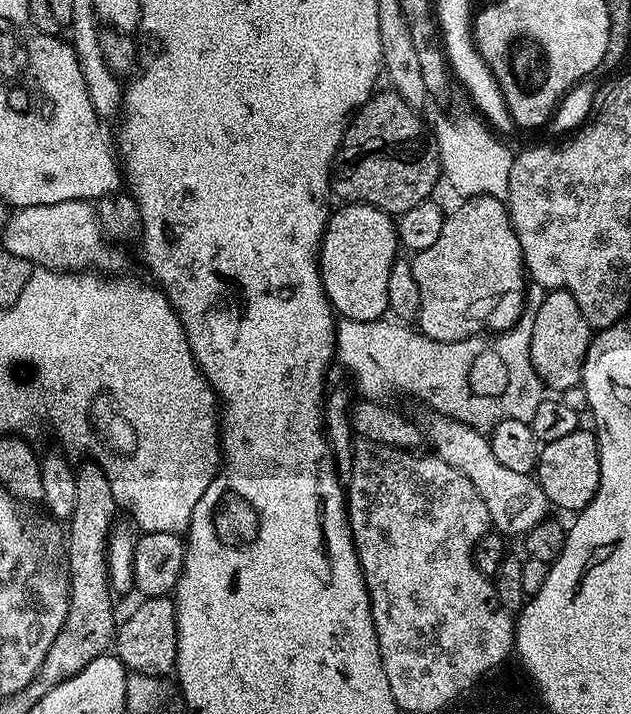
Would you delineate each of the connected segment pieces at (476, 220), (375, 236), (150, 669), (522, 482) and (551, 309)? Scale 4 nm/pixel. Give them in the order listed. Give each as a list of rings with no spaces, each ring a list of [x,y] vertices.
[[[473,196],[465,199],[464,204],[460,204],[456,209],[449,211],[444,217],[444,225],[442,226],[442,238],[438,238],[438,242],[434,242],[434,246],[430,246],[430,250],[422,250],[415,253],[411,257],[410,263],[414,270],[414,278],[418,278],[418,286],[422,290],[422,306],[418,317],[419,331],[425,336],[429,336],[431,340],[438,342],[450,343],[452,340],[471,340],[473,336],[481,335],[485,331],[484,328],[492,320],[493,333],[499,334],[507,328],[513,328],[521,316],[526,312],[526,269],[524,266],[524,251],[520,249],[520,243],[516,237],[516,231],[512,229],[512,218],[508,214],[508,205],[503,199],[496,196]]]
[[[345,203],[331,213],[328,225],[324,228],[324,239],[320,242],[320,277],[324,293],[333,309],[345,321],[378,320],[388,312],[386,286],[390,282],[390,270],[398,259],[398,241],[396,239],[396,220],[389,213],[372,204]]]
[[[171,595],[150,596],[139,601],[141,604],[119,621],[115,632],[114,655],[120,659],[125,669],[132,674],[167,677],[176,666],[176,602]]]
[[[428,414],[422,421],[422,429],[425,441],[429,445],[432,443],[431,451],[440,456],[446,466],[454,466],[458,474],[466,474],[466,478],[474,482],[482,502],[486,502],[488,519],[496,532],[508,538],[520,538],[534,530],[534,526],[538,526],[543,520],[549,519],[550,505],[539,480],[529,474],[506,470],[506,466],[502,466],[502,462],[494,458],[492,441],[481,429],[471,428],[461,420],[439,414]]]
[[[565,288],[549,291],[540,303],[535,305],[532,316],[530,358],[534,370],[540,375],[540,380],[545,386],[549,389],[556,388],[557,393],[562,393],[581,383],[584,359],[593,335],[593,329],[589,328],[578,302]]]

